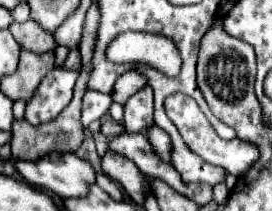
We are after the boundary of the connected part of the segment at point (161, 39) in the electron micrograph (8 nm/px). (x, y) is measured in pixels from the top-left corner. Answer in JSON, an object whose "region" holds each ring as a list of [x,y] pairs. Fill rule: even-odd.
{"region":[[[149,32],[119,34],[109,44],[107,58],[121,64],[143,62],[165,76],[177,76],[181,72],[181,56],[175,42],[167,36],[155,36]]]}

